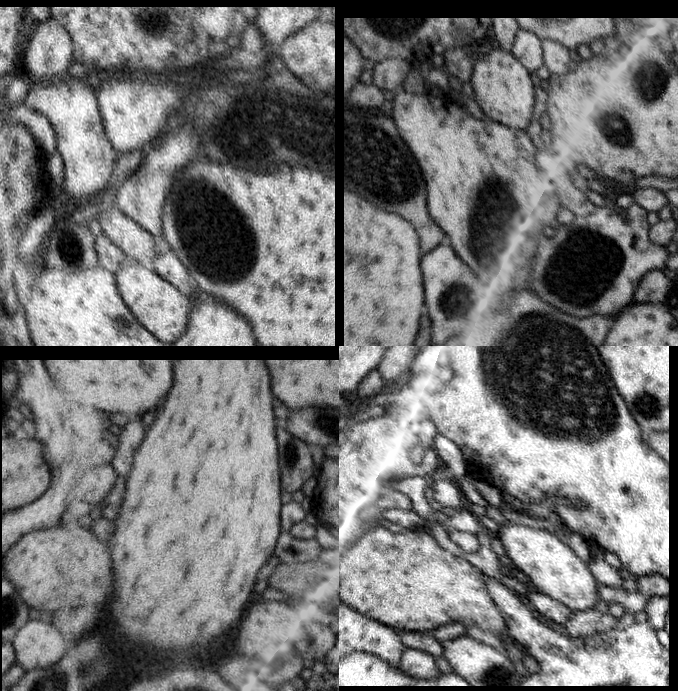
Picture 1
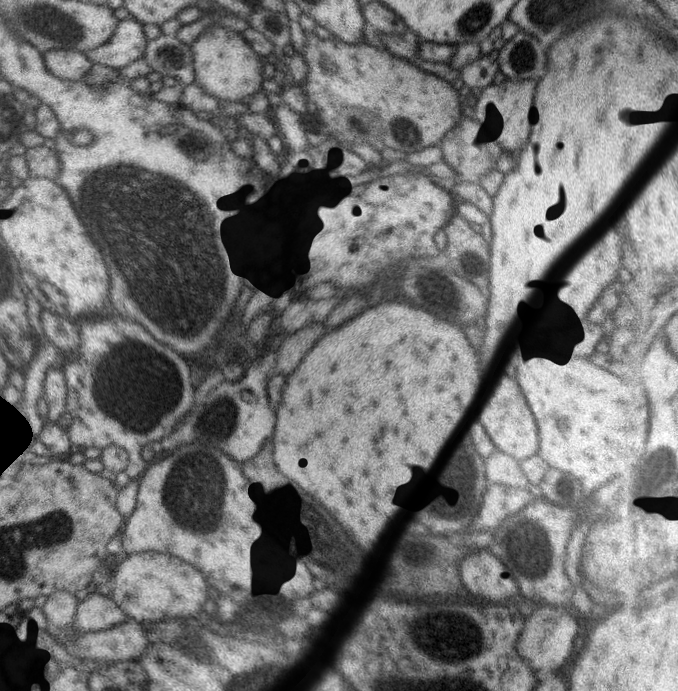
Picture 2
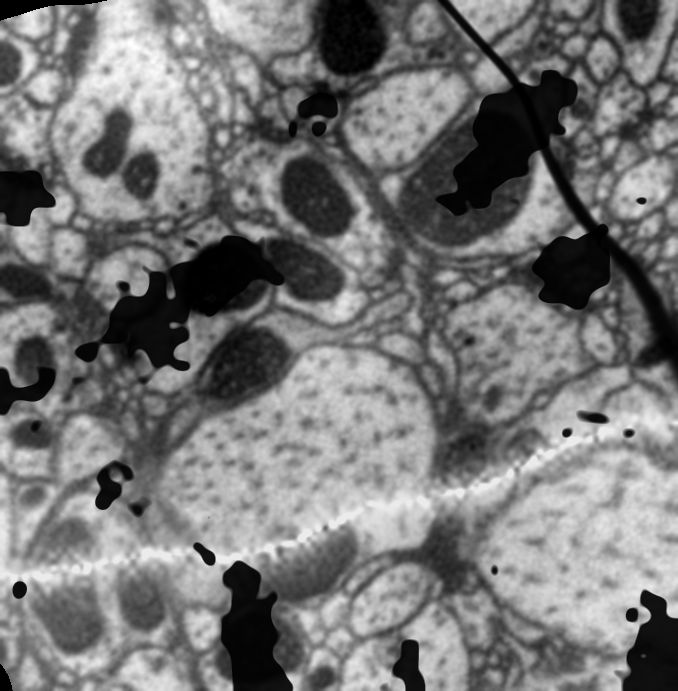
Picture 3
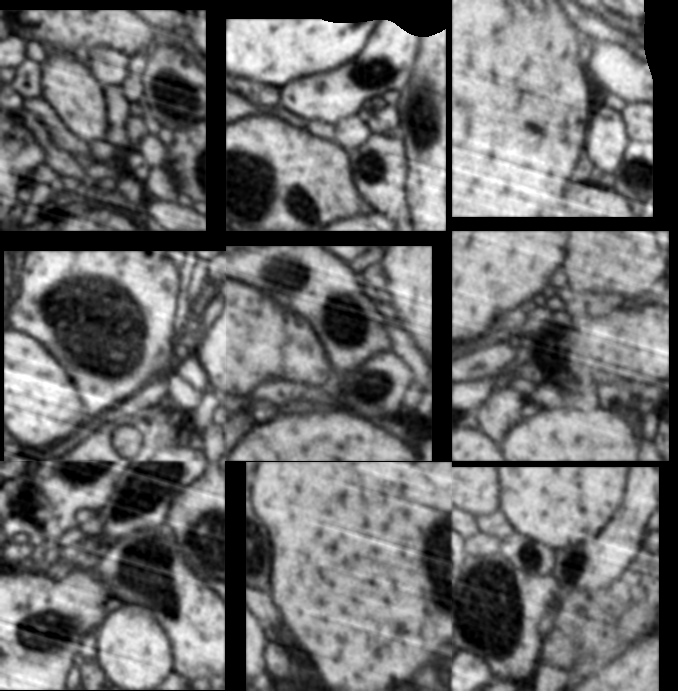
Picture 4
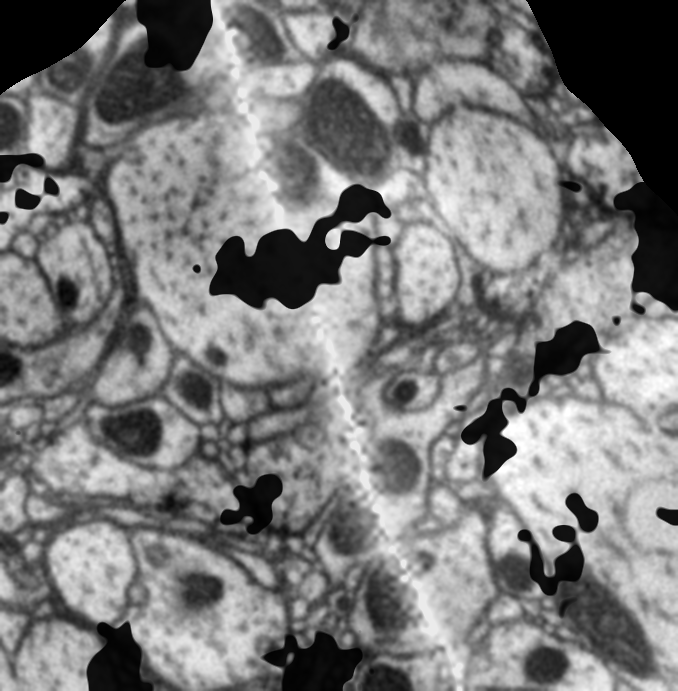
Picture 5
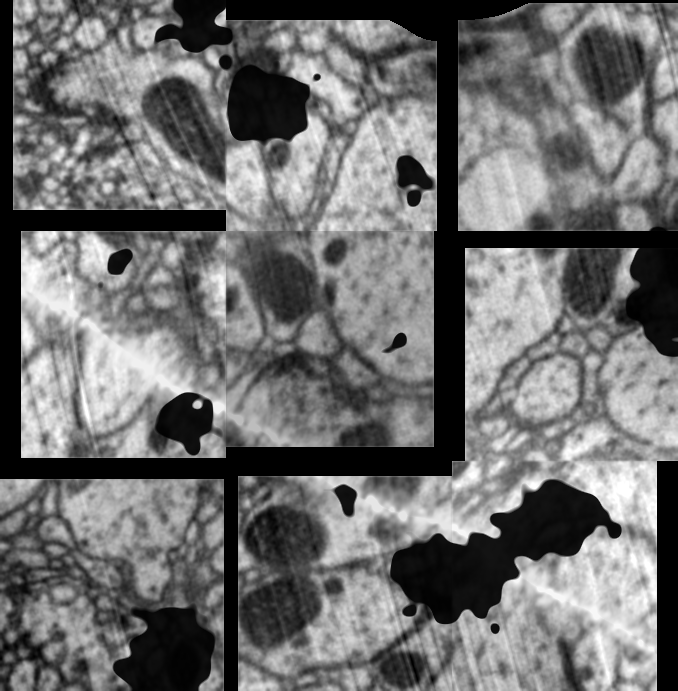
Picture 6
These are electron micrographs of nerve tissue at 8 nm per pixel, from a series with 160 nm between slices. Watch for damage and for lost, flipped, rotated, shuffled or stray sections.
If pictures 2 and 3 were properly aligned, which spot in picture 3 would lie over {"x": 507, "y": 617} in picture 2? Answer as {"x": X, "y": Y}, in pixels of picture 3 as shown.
{"x": 184, "y": 648}

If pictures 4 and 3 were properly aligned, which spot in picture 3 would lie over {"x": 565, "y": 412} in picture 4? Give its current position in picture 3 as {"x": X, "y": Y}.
{"x": 458, "y": 681}

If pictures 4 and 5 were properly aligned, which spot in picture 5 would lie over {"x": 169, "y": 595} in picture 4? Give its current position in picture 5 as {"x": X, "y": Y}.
{"x": 73, "y": 324}

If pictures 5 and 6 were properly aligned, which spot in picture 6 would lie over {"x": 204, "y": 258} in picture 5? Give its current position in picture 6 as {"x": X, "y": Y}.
{"x": 383, "y": 238}

